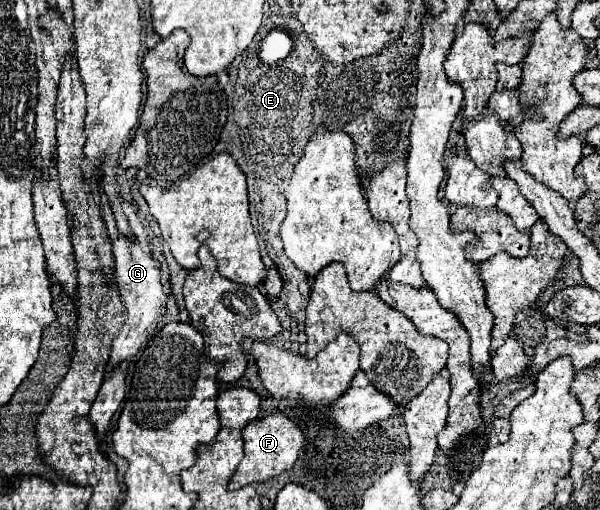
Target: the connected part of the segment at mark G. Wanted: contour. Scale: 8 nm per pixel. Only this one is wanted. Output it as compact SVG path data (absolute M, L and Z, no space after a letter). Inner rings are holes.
M113 213L103 215L105 225L109 229L109 237L113 243L113 259L115 259L115 281L121 287L121 295L123 295L123 303L127 309L127 319L119 331L119 335L113 339L113 347L111 347L111 359L109 365L117 367L125 361L131 361L133 355L137 355L137 351L147 343L149 335L159 327L161 317L165 313L165 293L161 289L161 277L159 277L159 261L155 259L153 253L145 253L139 245L139 241L133 237L123 235L113 219Z

